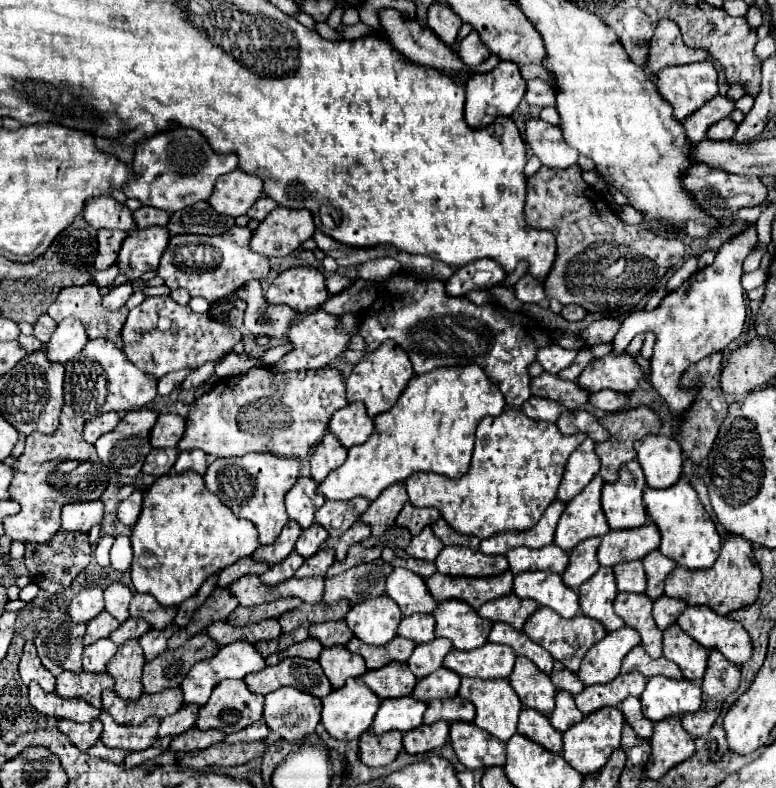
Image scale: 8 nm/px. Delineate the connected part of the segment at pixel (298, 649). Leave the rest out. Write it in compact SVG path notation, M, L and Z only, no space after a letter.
M308 638L308 640L304 640L304 642L300 642L300 644L294 644L292 648L286 648L284 652L278 652L278 658L284 660L284 658L288 658L288 656L294 656L294 658L318 660L320 652L322 652L322 644L316 642L316 640L312 640L312 638Z

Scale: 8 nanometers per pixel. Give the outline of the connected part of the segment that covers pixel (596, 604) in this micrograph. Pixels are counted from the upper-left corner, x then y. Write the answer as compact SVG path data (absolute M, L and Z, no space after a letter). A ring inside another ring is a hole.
M600 568L590 580L578 588L580 610L584 616L598 620L608 632L614 632L624 626L624 620L614 614L612 602L616 598L616 580L612 568Z

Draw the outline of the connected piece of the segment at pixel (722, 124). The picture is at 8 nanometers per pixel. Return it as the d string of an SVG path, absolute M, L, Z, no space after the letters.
M724 118L724 120L718 120L716 124L712 124L712 126L708 128L706 136L712 138L712 140L730 140L730 138L734 136L736 128L738 128L738 126L736 126L730 118Z

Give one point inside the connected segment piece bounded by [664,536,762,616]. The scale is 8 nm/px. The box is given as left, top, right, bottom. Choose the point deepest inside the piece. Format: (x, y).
(733, 582)

